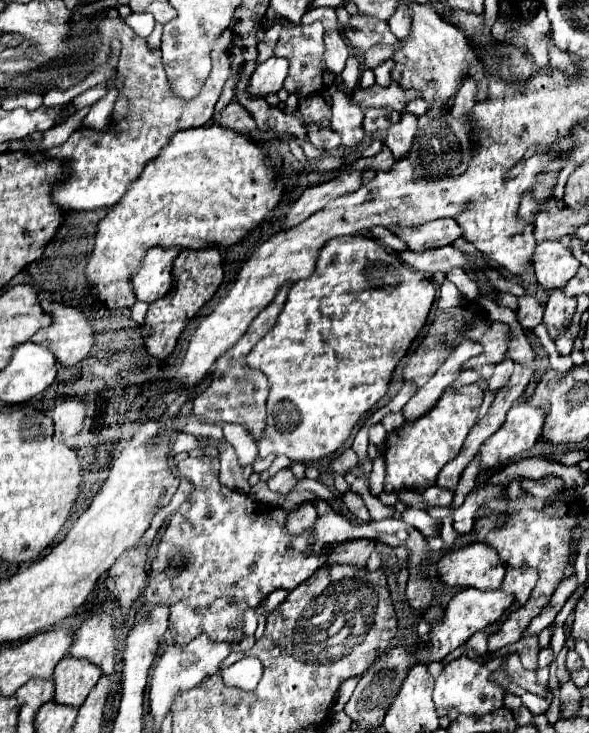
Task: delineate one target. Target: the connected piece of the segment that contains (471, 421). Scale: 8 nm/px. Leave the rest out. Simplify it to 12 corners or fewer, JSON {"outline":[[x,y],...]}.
{"outline":[[479,386],[447,390],[385,438],[385,492],[433,486],[477,422]]}

